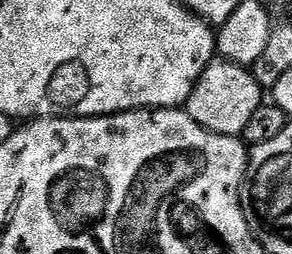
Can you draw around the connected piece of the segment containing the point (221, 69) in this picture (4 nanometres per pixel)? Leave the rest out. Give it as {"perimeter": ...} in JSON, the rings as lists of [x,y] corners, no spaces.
{"perimeter":[[[214,60],[199,76],[195,88],[191,92],[187,103],[187,113],[195,124],[213,134],[231,134],[240,136],[243,128],[247,128],[255,108],[263,105],[263,91],[253,79],[252,69],[240,66],[234,62]]]}

